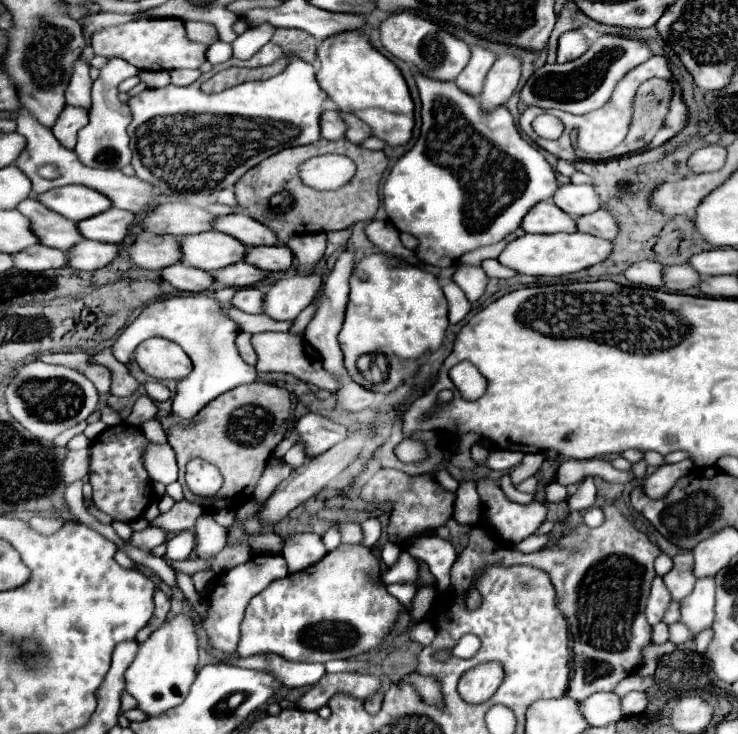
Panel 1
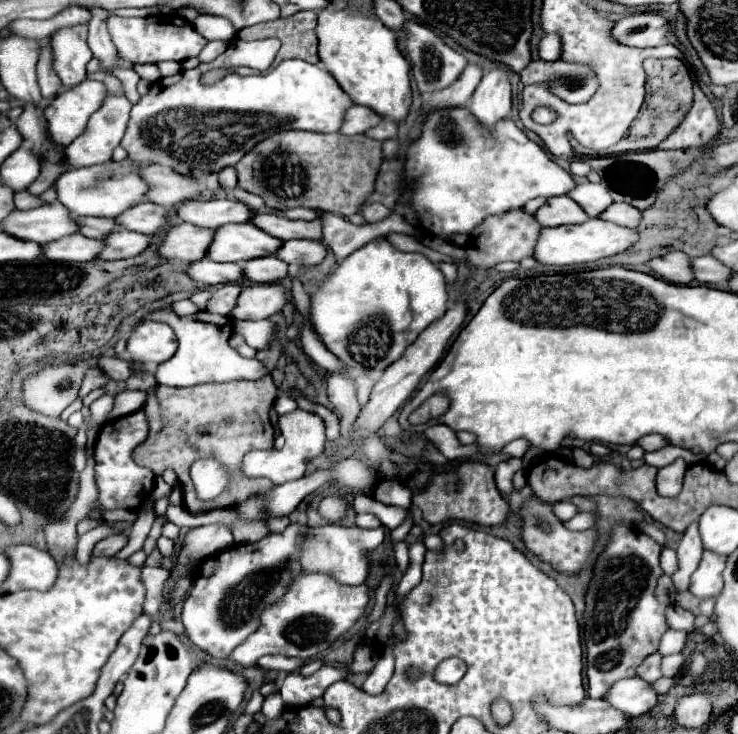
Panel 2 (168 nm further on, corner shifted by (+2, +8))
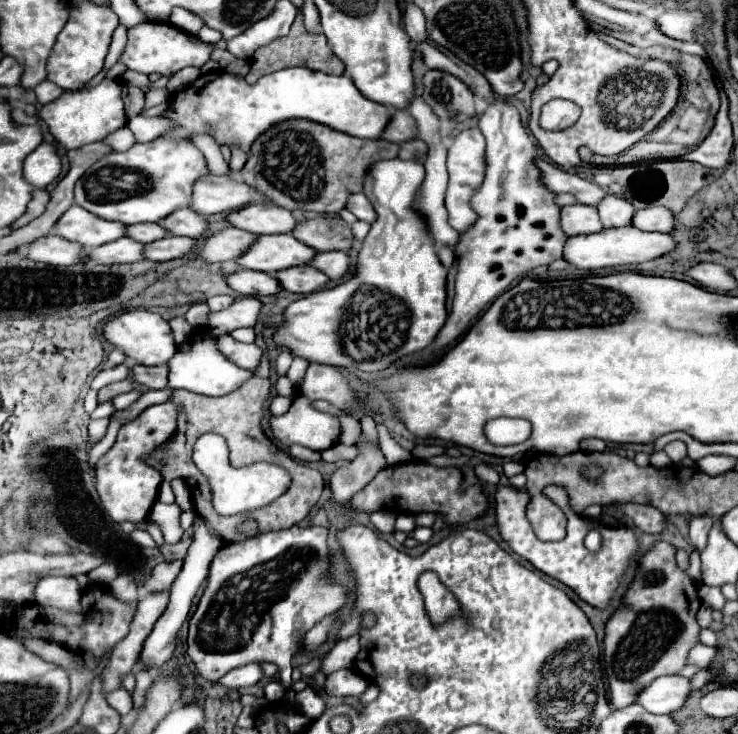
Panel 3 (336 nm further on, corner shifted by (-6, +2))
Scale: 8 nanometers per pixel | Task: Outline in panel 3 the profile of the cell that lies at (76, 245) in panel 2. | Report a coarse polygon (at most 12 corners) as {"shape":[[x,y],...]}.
{"shape":[[124,236],[92,248],[96,264],[144,260],[144,244]]}

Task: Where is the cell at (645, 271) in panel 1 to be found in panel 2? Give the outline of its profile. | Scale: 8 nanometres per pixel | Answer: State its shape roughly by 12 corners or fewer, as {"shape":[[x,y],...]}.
{"shape":[[668,252],[646,266],[666,282],[690,284],[694,280],[690,258]]}

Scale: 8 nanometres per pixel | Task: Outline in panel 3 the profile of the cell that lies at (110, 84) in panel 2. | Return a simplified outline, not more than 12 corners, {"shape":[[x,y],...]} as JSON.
{"shape":[[122,84],[122,99],[128,118],[141,113],[145,93]]}

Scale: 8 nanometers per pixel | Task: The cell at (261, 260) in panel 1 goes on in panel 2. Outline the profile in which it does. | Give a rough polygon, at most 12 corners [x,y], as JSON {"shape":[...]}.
{"shape":[[286,240],[274,254],[286,264],[314,266],[326,256],[318,240]]}

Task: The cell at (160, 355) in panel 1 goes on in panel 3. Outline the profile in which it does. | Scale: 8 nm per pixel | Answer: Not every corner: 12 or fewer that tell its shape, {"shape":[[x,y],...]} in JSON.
{"shape":[[146,308],[120,312],[104,338],[136,364],[166,364],[170,324]]}

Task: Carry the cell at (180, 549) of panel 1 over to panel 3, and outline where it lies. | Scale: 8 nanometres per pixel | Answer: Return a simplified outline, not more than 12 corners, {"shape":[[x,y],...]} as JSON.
{"shape":[[156,502],[150,520],[160,524],[166,544],[176,544],[182,510],[176,504]]}

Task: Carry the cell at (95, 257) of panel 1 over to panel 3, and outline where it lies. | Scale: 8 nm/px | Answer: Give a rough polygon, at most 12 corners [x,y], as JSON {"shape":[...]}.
{"shape":[[164,236],[146,244],[148,260],[166,262],[190,254],[198,244],[186,236]]}

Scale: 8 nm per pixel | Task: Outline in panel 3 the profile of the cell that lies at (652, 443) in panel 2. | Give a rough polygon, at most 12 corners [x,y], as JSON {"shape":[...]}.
{"shape":[[680,440],[666,444],[664,452],[674,464],[686,458],[686,444]]}

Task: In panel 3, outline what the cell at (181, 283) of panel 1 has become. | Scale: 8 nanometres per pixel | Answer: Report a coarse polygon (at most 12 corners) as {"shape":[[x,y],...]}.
{"shape":[[238,270],[226,278],[244,296],[278,294],[282,286],[266,272]]}

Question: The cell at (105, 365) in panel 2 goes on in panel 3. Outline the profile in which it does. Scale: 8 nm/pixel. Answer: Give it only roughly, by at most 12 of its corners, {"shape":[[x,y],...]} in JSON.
{"shape":[[168,364],[132,366],[134,382],[150,390],[168,386]]}

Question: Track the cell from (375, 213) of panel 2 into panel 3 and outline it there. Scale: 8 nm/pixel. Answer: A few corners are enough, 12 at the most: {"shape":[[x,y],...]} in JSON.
{"shape":[[350,194],[346,208],[368,224],[376,220],[364,194]]}

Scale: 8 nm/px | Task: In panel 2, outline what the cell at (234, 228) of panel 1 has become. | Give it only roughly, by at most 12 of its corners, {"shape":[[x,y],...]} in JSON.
{"shape":[[254,214],[254,224],[280,240],[318,240],[318,220]]}

